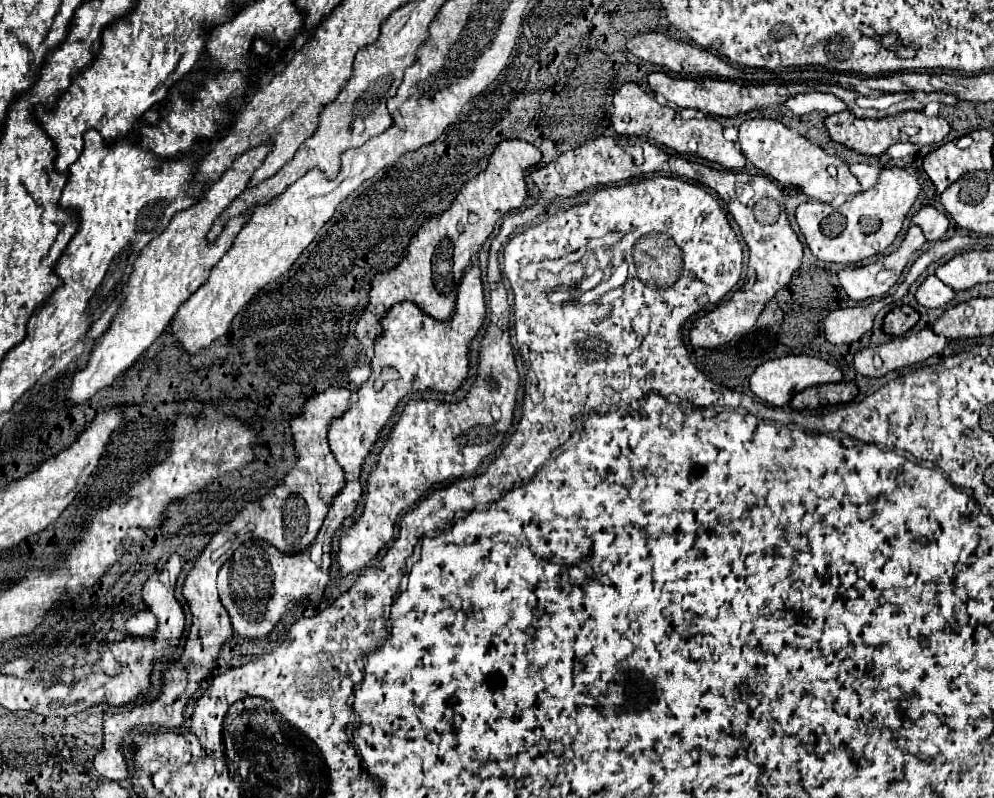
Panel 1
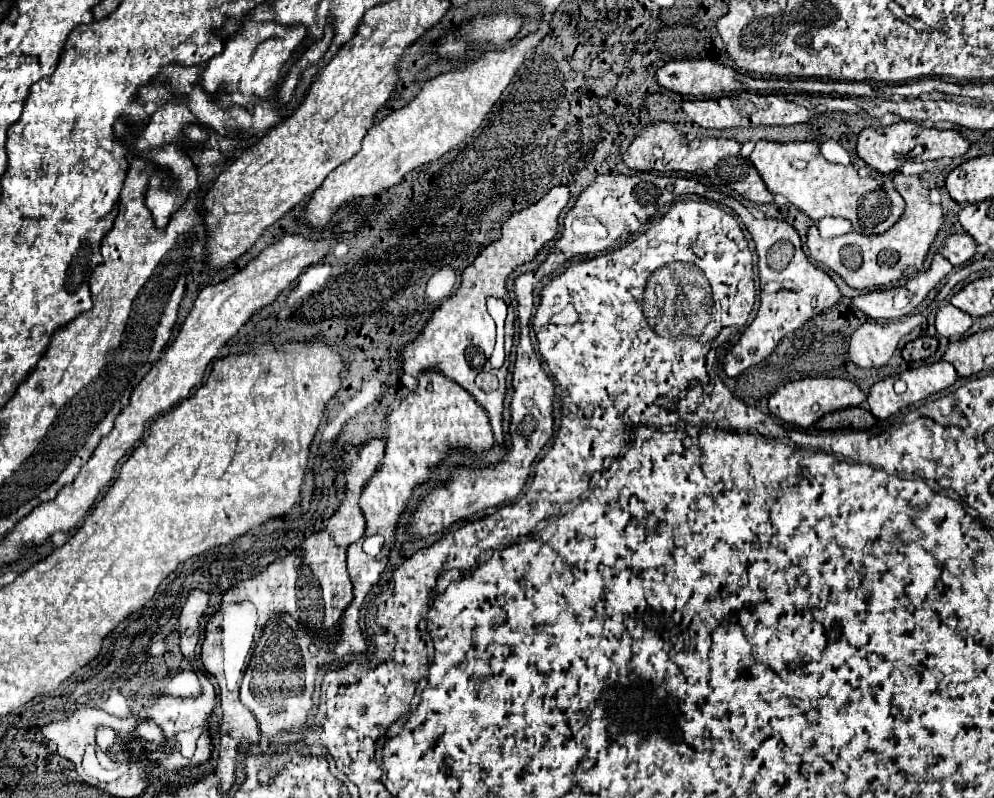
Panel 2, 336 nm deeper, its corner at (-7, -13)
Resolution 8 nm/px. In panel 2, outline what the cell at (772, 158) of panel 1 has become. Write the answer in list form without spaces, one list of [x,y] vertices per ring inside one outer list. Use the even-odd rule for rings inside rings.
[[[759,140],[751,152],[751,162],[773,194],[785,196],[815,222],[823,216],[839,216],[851,220],[855,232],[871,236],[887,232],[905,210],[905,200],[893,186],[887,186],[881,178],[861,178],[853,166],[827,162],[817,142]]]

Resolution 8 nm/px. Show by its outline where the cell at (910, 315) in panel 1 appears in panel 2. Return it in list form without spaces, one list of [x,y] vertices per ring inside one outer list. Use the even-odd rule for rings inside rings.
[[[921,336],[913,342],[909,342],[905,348],[903,348],[903,358],[907,362],[919,362],[919,360],[925,360],[929,358],[931,354],[935,354],[937,350],[937,338],[931,338],[931,336]]]

